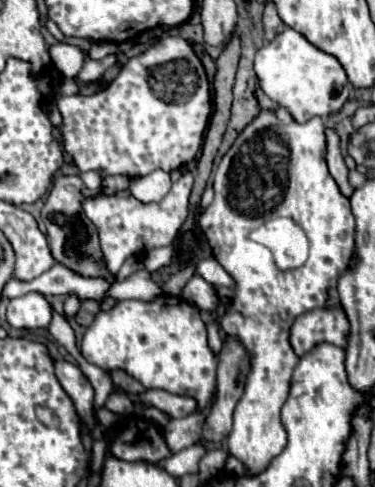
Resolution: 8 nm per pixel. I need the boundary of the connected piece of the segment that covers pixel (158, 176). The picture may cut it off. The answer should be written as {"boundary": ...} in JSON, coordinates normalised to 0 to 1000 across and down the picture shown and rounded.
{"boundary":[[[419,347],[387,363],[365,363],[349,372],[344,392],[355,396],[360,409],[371,409],[376,417],[413,417],[429,413],[456,388],[456,363],[451,355]]]}

